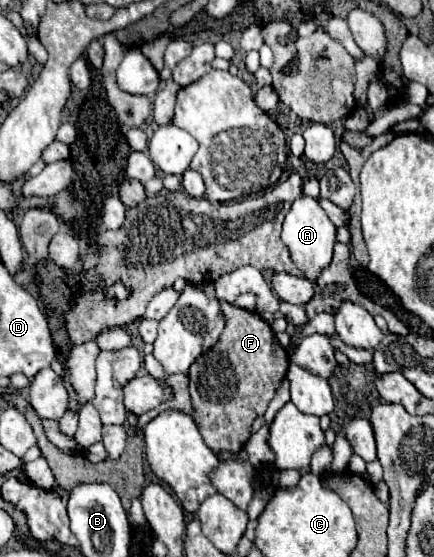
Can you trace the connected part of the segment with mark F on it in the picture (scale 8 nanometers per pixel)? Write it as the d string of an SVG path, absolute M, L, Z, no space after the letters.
M219 300L219 304L221 314L225 316L223 334L213 348L191 364L187 376L193 400L193 420L197 422L205 444L213 452L237 452L249 440L253 420L265 414L267 404L273 400L285 378L289 354L275 340L271 326L261 320L259 314L223 300Z

